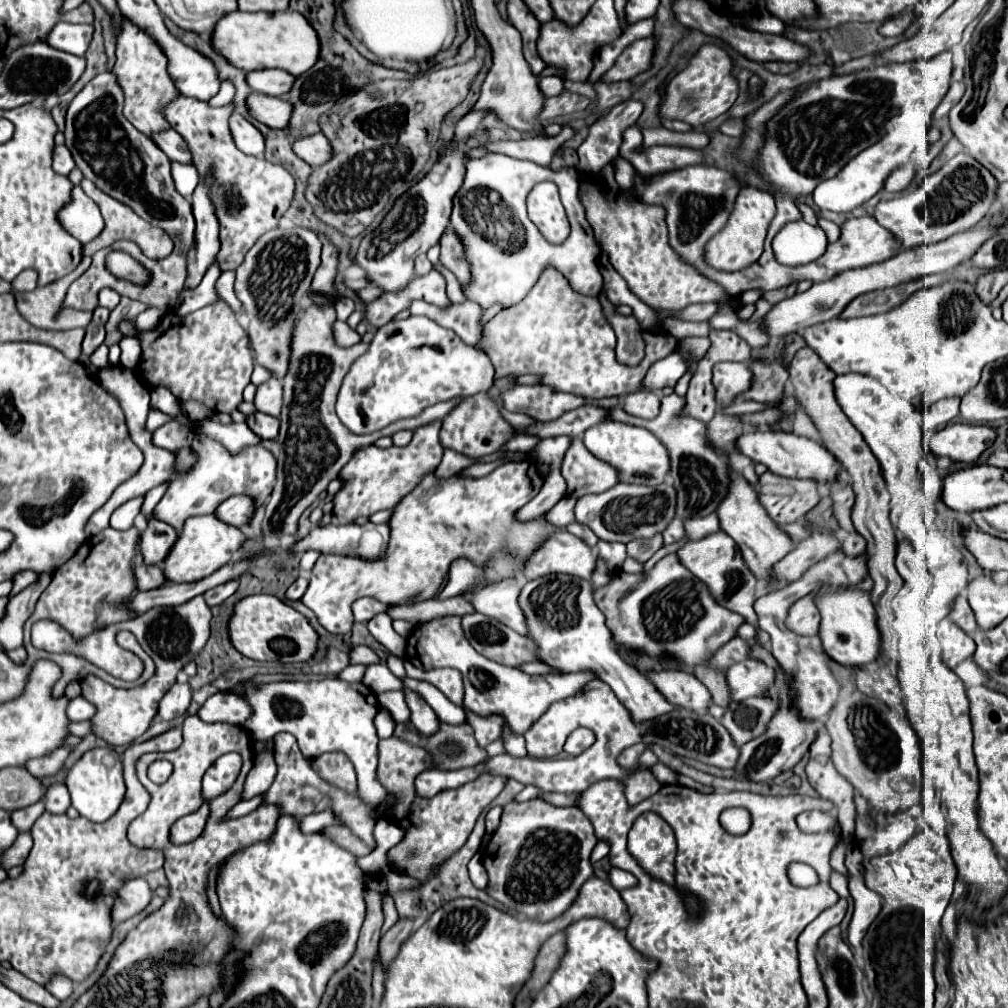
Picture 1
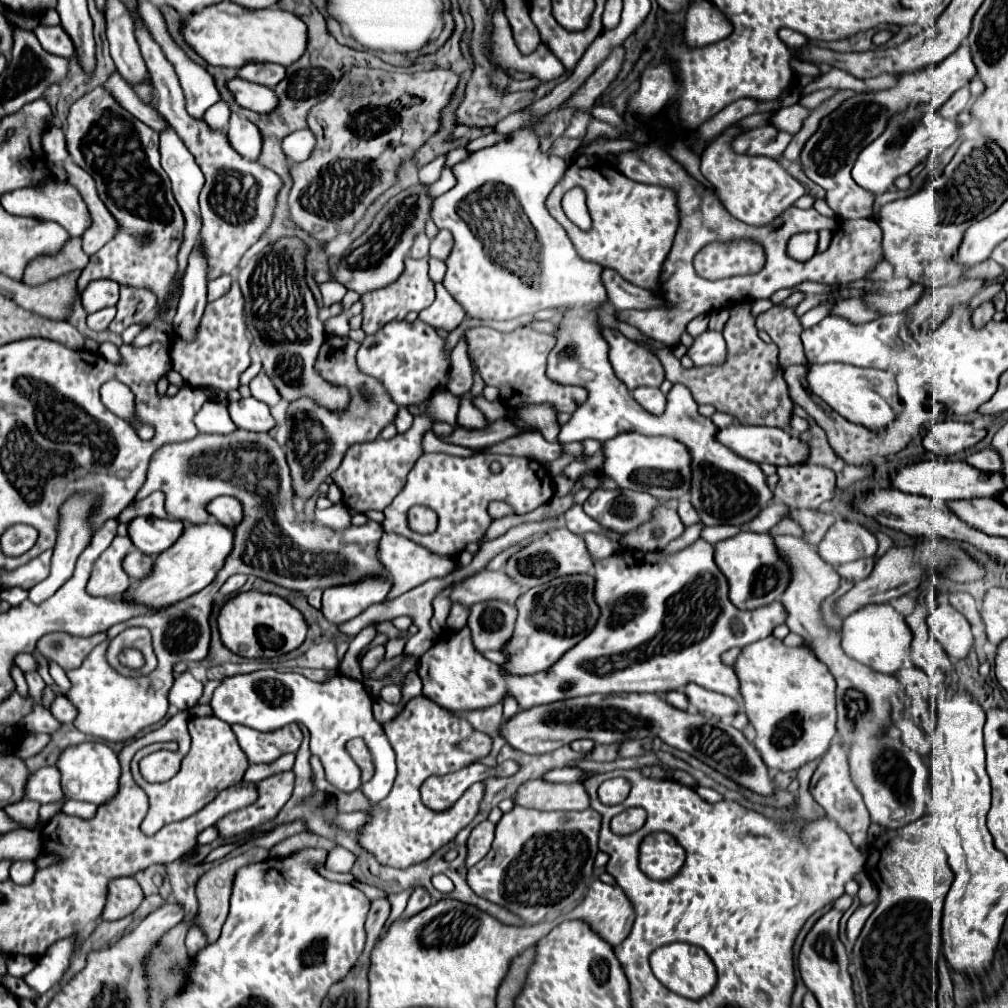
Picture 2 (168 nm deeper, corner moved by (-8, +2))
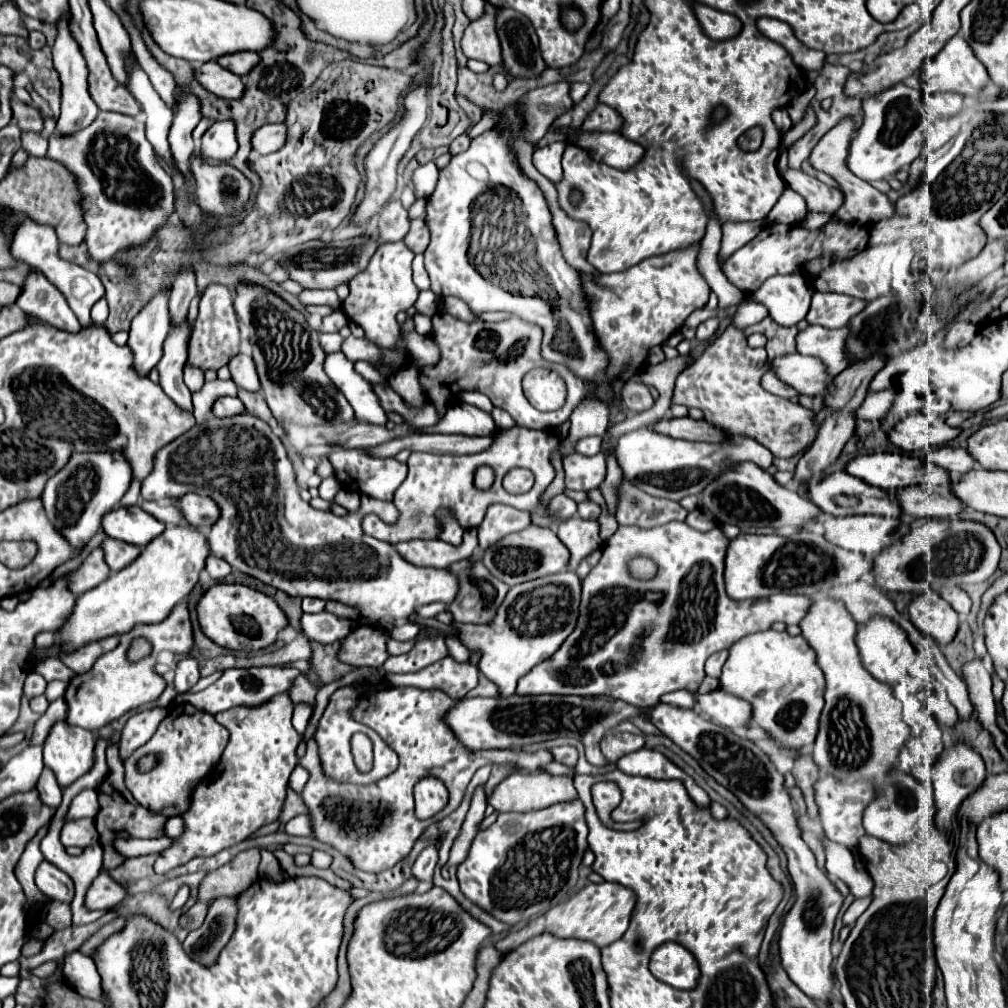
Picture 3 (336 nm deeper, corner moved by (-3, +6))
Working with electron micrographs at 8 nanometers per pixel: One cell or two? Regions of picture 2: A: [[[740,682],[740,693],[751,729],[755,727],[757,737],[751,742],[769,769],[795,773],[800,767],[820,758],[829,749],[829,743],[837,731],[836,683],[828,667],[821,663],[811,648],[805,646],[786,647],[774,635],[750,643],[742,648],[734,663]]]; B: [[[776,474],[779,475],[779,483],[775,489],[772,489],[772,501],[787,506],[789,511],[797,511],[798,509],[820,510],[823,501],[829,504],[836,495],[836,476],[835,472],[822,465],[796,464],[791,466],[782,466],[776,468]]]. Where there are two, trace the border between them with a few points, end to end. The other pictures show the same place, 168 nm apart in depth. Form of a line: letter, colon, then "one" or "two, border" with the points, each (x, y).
A: one
B: one

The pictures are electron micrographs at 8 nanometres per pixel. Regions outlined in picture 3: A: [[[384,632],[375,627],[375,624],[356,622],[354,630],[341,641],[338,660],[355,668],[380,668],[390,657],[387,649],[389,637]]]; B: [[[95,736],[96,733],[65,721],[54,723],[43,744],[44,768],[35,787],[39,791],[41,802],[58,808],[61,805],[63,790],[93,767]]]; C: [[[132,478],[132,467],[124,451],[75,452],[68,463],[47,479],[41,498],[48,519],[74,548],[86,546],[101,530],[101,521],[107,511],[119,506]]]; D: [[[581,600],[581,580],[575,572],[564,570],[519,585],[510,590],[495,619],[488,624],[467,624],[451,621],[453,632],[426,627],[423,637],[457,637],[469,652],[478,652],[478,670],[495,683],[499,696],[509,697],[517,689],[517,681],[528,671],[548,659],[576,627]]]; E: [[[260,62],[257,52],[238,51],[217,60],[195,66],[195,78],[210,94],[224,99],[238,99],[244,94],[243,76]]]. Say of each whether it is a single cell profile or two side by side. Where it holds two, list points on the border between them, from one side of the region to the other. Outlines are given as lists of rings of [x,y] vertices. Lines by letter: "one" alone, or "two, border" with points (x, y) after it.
A: one
B: two, border (44, 766), (53, 773), (57, 784), (62, 790)
C: one
D: one
E: two, border (217, 60), (221, 66), (242, 77)

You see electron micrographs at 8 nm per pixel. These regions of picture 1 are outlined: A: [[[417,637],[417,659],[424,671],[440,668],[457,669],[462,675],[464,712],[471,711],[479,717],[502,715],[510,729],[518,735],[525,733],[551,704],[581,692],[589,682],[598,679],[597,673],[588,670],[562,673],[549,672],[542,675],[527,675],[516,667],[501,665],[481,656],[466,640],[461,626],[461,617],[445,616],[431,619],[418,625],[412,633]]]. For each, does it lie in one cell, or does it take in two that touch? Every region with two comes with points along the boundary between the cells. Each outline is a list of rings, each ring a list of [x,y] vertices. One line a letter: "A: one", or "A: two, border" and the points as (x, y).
A: one

